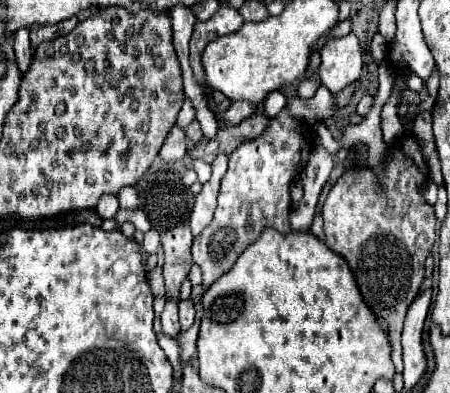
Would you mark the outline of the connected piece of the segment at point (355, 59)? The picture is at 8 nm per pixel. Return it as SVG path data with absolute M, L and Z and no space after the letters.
M347 34L337 40L329 40L321 50L321 82L339 92L361 76L363 50L355 34Z

